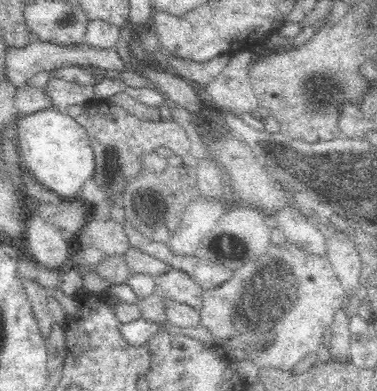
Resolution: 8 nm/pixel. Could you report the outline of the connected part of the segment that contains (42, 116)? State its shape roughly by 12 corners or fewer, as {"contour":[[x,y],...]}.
{"contour":[[51,107],[16,126],[41,193],[80,197],[95,175],[86,129]]}

